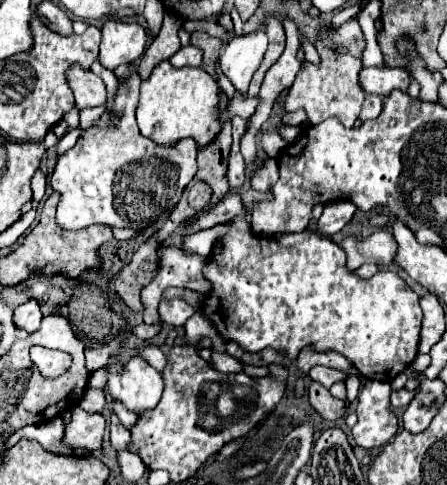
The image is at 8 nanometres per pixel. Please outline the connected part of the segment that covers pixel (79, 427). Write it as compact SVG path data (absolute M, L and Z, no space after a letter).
M80 406L72 408L72 422L64 428L64 442L70 446L86 448L88 452L102 450L102 436L106 420L102 414L90 414Z

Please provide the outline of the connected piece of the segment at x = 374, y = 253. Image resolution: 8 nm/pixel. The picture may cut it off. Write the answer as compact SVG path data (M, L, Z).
M378 230L364 240L354 240L346 236L340 244L348 254L348 268L356 270L362 264L378 264L390 266L392 254L396 254L396 244L392 242L392 234Z

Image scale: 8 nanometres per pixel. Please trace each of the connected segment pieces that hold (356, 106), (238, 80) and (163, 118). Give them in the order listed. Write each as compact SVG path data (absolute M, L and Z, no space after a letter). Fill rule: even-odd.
M348 20L340 28L330 26L324 34L320 34L314 46L320 56L320 64L304 62L284 98L284 110L294 112L304 108L312 124L320 124L326 118L338 118L346 128L352 128L365 100L365 92L360 85L354 85L354 76L362 70L362 52L366 46L358 20Z
M252 32L242 38L232 38L220 54L220 70L230 78L238 94L247 96L252 74L260 66L266 46L268 38L264 38L264 32Z
M164 60L152 70L148 80L144 80L140 86L140 104L136 110L136 120L138 120L138 128L140 128L142 136L154 140L158 146L174 146L182 138L194 138L198 148L204 148L204 146L212 144L216 134L220 134L220 130L222 130L218 86L216 86L214 78L202 68L186 66L186 68L178 70L178 68L170 66L168 60Z

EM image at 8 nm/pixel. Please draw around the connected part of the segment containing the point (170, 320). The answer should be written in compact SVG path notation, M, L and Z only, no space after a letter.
M162 298L160 300L160 306L158 306L158 314L160 314L160 320L164 324L170 324L170 326L182 326L186 324L186 320L196 312L196 308L192 308L186 300L182 298Z

